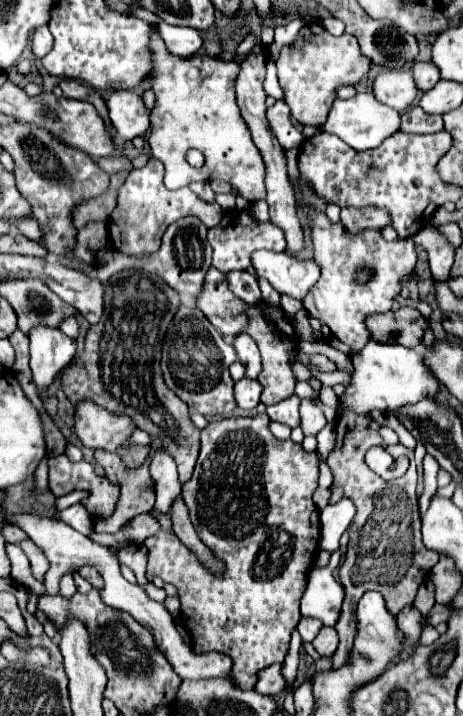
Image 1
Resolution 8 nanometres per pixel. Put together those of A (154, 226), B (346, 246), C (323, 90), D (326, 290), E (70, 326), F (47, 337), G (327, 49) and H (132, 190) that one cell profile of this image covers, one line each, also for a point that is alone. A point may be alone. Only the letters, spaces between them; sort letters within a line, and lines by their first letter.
A H
B D
C G
E
F

